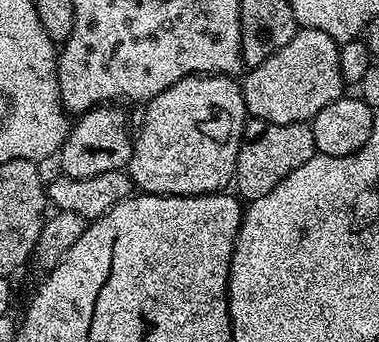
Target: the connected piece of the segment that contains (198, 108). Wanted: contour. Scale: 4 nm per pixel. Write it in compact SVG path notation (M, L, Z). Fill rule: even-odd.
M191 74L146 103L139 134L134 135L129 175L145 194L217 194L235 177L243 123L249 115L243 87L226 74Z

